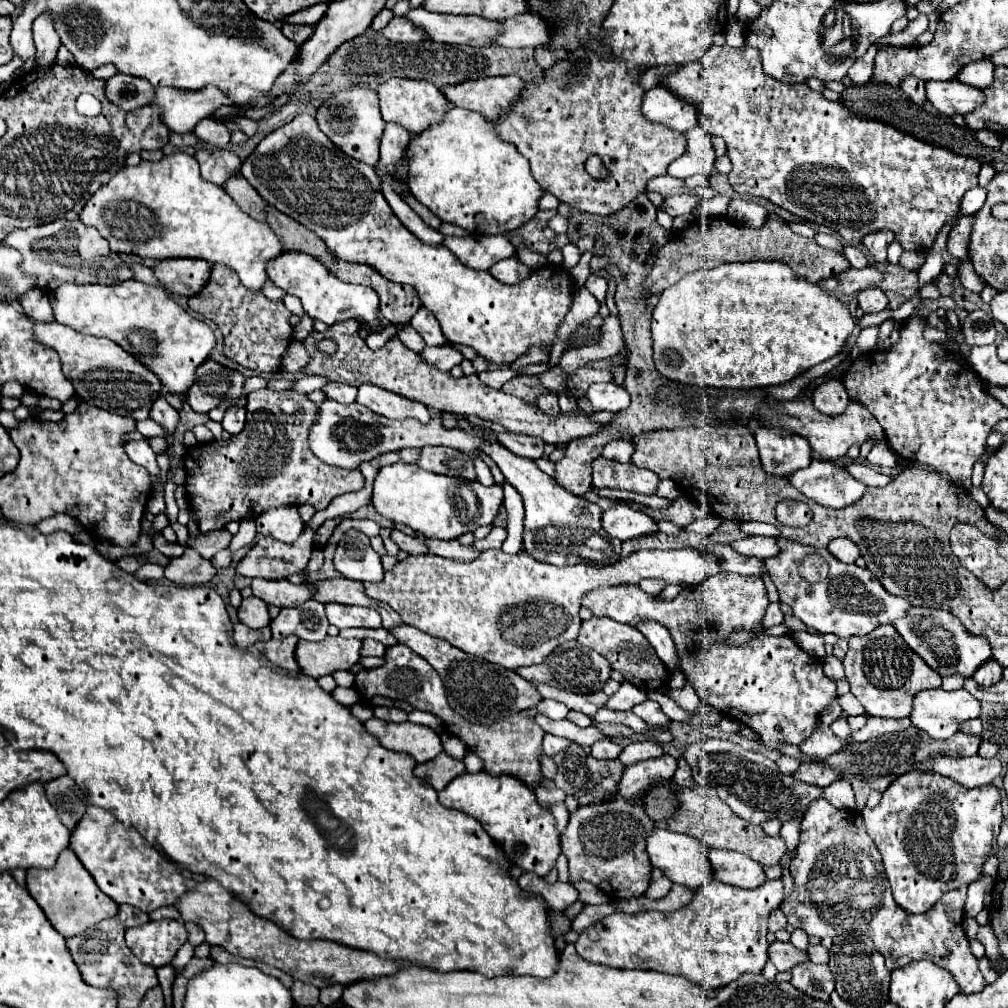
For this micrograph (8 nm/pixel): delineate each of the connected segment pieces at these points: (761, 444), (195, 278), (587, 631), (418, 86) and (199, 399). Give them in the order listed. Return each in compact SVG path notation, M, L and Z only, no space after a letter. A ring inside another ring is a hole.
M759 428L755 432L763 468L773 476L789 476L809 466L811 446L801 434L783 428Z
M195 258L155 260L151 270L167 292L187 298L197 294L197 290L205 286L205 278L209 278L209 262Z
M593 616L581 624L577 642L603 654L611 662L613 670L619 670L627 682L633 682L637 688L645 692L659 690L667 684L669 672L665 670L665 666L661 666L657 654L653 654L653 648L645 642L645 636L635 626L619 624L607 616Z
M389 78L387 82L377 86L377 96L381 102L381 114L387 122L401 122L409 132L423 132L429 126L437 124L447 112L449 104L441 90L427 80L409 80L409 78Z
M205 360L197 370L197 382L187 394L187 402L195 412L207 414L223 402L237 402L243 396L245 376L215 360Z

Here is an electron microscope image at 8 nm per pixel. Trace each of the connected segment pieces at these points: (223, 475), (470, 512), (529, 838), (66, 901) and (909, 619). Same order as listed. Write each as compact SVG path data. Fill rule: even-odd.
M269 388L247 396L247 422L243 432L227 442L209 442L185 450L187 498L197 510L203 534L225 528L231 520L257 518L261 512L283 504L311 504L323 510L335 496L357 492L365 478L359 468L345 470L321 462L307 444L319 406L301 392L275 392ZM217 512L225 512L217 516Z
M397 462L379 470L371 502L381 516L409 526L425 538L455 540L465 532L473 532L477 526L493 522L497 516L497 506L503 502L503 490L497 484L483 486L477 480L433 474L417 464Z
M483 770L477 774L465 772L439 792L439 802L447 808L455 808L477 818L487 834L505 850L507 860L525 872L545 876L561 854L553 814L549 810L541 810L533 798L533 790L517 782L513 776L489 776Z
M67 848L59 854L59 860L55 868L51 870L29 870L27 872L27 890L35 898L35 902L45 912L47 920L57 928L65 938L85 932L87 928L95 926L97 922L111 918L117 914L119 904L111 900L107 894L103 894L97 884L93 882L93 876L81 866L79 858Z
M911 608L907 614L895 622L891 622L897 634L907 642L907 646L919 654L935 672L941 676L949 674L963 674L971 676L987 658L991 658L989 642L981 636L971 634L957 616L945 610L933 608Z

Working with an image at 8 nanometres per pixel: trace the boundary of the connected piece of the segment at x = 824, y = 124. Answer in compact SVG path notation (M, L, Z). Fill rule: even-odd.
M713 44L701 60L669 72L659 86L695 106L699 124L711 136L725 140L727 156L733 164L729 182L735 192L765 198L799 218L829 226L847 242L859 242L867 234L891 230L903 250L929 252L943 226L959 218L963 194L977 186L981 168L977 158L931 146L883 122L857 118L839 102L825 100L821 92L811 90L807 84L779 82L763 72L761 58L751 46L735 50Z

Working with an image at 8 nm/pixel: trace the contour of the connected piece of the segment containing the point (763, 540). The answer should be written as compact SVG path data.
M749 536L749 538L743 538L739 542L733 542L731 546L739 554L755 556L755 558L761 558L761 560L773 558L775 554L779 554L777 538L771 538L771 536Z

